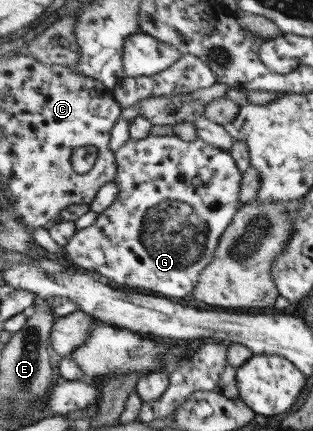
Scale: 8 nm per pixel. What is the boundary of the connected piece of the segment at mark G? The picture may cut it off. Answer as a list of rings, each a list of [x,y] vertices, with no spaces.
[[[149,135],[148,137],[145,137],[144,139],[129,139],[127,141],[126,145],[123,145],[119,151],[116,152],[116,161],[119,165],[119,168],[117,168],[117,176],[115,176],[115,183],[119,185],[119,196],[117,196],[117,200],[114,201],[114,203],[108,208],[105,209],[105,212],[98,215],[97,222],[95,224],[92,224],[91,226],[86,225],[82,229],[79,229],[78,232],[69,240],[69,243],[64,246],[65,250],[67,250],[67,256],[73,263],[78,265],[79,267],[82,267],[83,269],[87,269],[93,274],[95,274],[99,278],[106,278],[114,281],[115,283],[118,283],[119,286],[127,286],[127,287],[133,287],[133,289],[145,289],[145,291],[150,291],[151,294],[155,295],[161,295],[165,298],[169,297],[187,297],[187,295],[192,295],[195,287],[197,286],[197,283],[199,283],[199,275],[202,275],[202,271],[206,269],[207,265],[211,263],[214,259],[215,255],[215,249],[217,249],[220,240],[222,239],[222,235],[226,233],[227,227],[231,226],[231,223],[234,221],[235,217],[238,215],[238,212],[242,209],[242,201],[239,200],[239,197],[241,197],[241,185],[243,185],[243,175],[244,173],[241,172],[241,169],[237,167],[237,161],[233,159],[233,155],[229,151],[224,151],[223,149],[219,149],[217,147],[214,147],[214,145],[211,145],[209,143],[206,143],[205,141],[202,141],[200,138],[197,138],[195,141],[183,141],[183,139],[180,139],[176,136],[169,136],[169,137],[163,137],[159,135]]]

